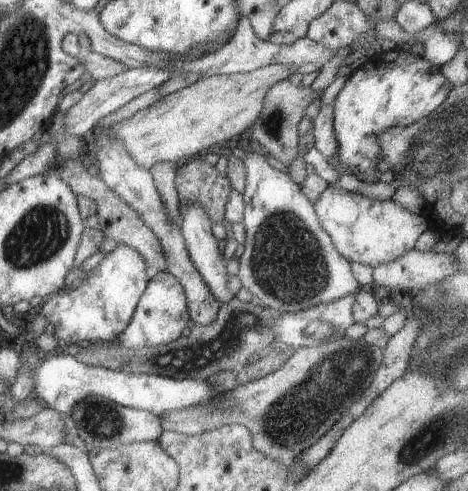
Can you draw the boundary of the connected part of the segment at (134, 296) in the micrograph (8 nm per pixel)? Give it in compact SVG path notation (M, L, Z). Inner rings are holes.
M117 242L115 248L105 253L105 258L93 270L88 270L76 289L65 289L42 300L39 314L43 314L53 325L54 336L69 345L82 344L88 340L115 342L131 320L148 283L145 264L137 250Z

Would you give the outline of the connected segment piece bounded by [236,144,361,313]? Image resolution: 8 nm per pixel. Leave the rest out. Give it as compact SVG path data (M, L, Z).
M252 144L252 149L241 155L246 170L241 194L245 239L236 276L241 286L253 294L256 303L279 313L306 310L358 291L361 285L351 273L351 263L335 250L299 185L288 172L267 164L258 147Z

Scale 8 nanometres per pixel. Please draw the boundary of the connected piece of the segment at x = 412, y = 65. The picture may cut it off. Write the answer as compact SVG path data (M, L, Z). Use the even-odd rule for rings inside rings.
M400 47L380 51L368 57L363 65L349 74L333 100L333 136L337 143L335 157L365 184L379 182L375 166L383 160L379 152L379 132L389 127L409 126L429 116L446 100L452 84L445 80L440 67L422 56L404 52Z

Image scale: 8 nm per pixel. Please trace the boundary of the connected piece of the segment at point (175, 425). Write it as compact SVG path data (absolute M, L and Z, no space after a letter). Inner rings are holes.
M338 336L335 340L322 342L314 347L297 348L275 372L252 380L249 384L235 385L232 390L223 391L223 394L213 398L213 404L207 402L203 406L190 406L162 413L159 416L161 428L163 431L189 436L219 428L222 424L243 425L251 434L253 448L273 462L290 467L296 456L319 440L339 420L344 410L363 394L363 390L371 384L375 371L381 366L381 360L383 349L365 344L361 338Z

